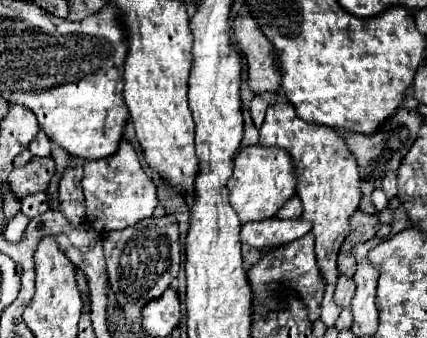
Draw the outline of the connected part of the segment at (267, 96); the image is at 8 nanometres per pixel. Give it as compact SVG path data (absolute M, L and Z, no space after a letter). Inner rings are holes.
M264 92L264 94L256 94L256 96L254 96L254 100L252 100L252 104L250 104L250 114L252 114L252 120L254 120L254 126L256 126L256 128L262 124L266 108L268 108L272 102L276 102L276 98L278 98L276 92Z

